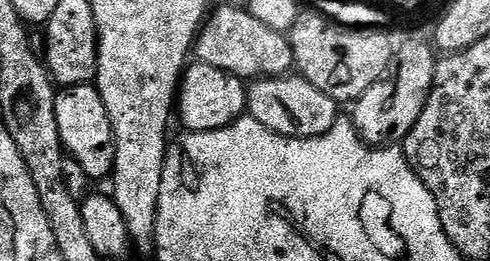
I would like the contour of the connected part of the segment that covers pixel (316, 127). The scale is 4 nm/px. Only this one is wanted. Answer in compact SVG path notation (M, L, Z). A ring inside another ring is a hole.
M297 73L282 75L276 79L264 78L250 82L245 106L247 113L255 121L259 121L259 125L288 139L318 139L339 122L337 115L339 104L331 97L319 93L315 85L311 85Z

